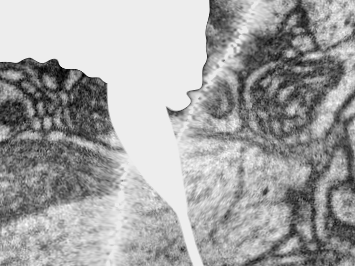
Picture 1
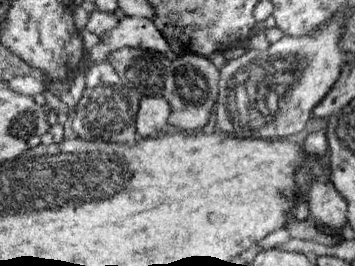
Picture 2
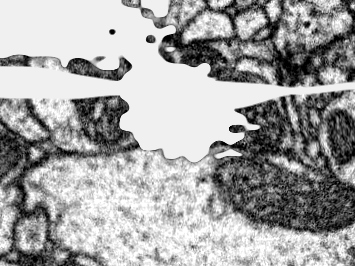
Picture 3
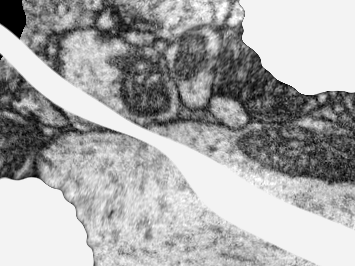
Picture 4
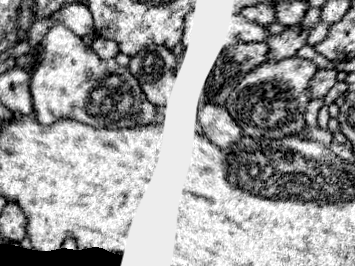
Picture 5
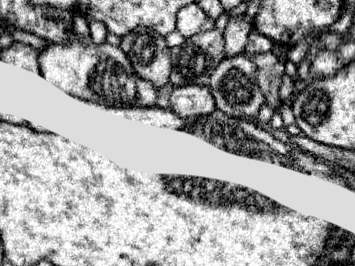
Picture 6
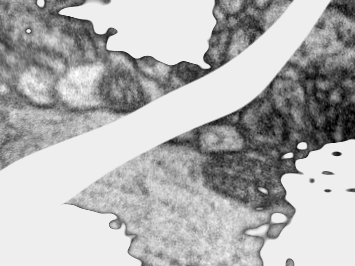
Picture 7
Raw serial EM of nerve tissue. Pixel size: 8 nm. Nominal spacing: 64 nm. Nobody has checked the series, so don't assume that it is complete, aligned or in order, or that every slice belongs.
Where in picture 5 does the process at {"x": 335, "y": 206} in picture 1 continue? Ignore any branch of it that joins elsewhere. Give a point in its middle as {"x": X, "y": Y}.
{"x": 12, "y": 223}

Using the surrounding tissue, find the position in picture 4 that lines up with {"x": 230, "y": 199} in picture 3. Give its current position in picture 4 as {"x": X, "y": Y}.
{"x": 267, "y": 160}

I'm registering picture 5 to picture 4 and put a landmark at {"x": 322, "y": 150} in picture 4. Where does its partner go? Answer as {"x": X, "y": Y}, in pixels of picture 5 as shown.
{"x": 312, "y": 178}

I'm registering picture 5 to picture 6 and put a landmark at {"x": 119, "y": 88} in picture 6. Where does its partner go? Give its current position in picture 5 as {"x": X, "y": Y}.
{"x": 127, "y": 107}

